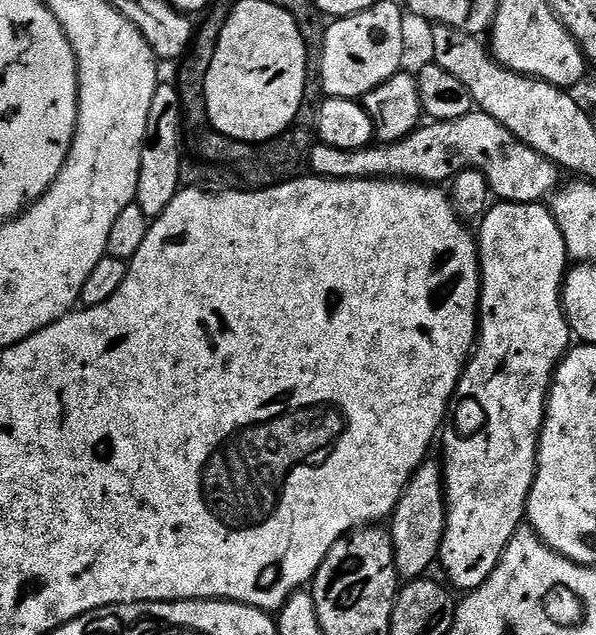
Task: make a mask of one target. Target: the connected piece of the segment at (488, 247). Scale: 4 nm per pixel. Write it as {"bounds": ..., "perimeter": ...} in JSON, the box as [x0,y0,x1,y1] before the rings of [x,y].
{"bounds":[438,201,574,592],"perimeter":[[[497,201],[489,205],[479,219],[480,234],[478,233],[478,249],[480,252],[480,312],[478,315],[478,333],[476,344],[464,368],[464,375],[456,385],[456,394],[450,403],[450,413],[442,427],[442,442],[444,438],[444,458],[442,469],[444,472],[444,504],[448,512],[448,519],[444,525],[444,535],[440,545],[438,559],[439,569],[444,569],[444,574],[449,578],[457,591],[471,592],[477,590],[494,572],[500,563],[504,549],[510,544],[516,530],[521,529],[528,512],[528,497],[532,494],[532,485],[536,475],[536,453],[540,443],[540,430],[544,427],[544,420],[548,408],[548,389],[552,386],[552,377],[560,366],[574,342],[572,329],[568,326],[568,318],[564,314],[562,295],[564,292],[564,275],[570,269],[570,259],[566,240],[562,240],[562,228],[554,220],[551,209],[544,202],[506,202]]]}

